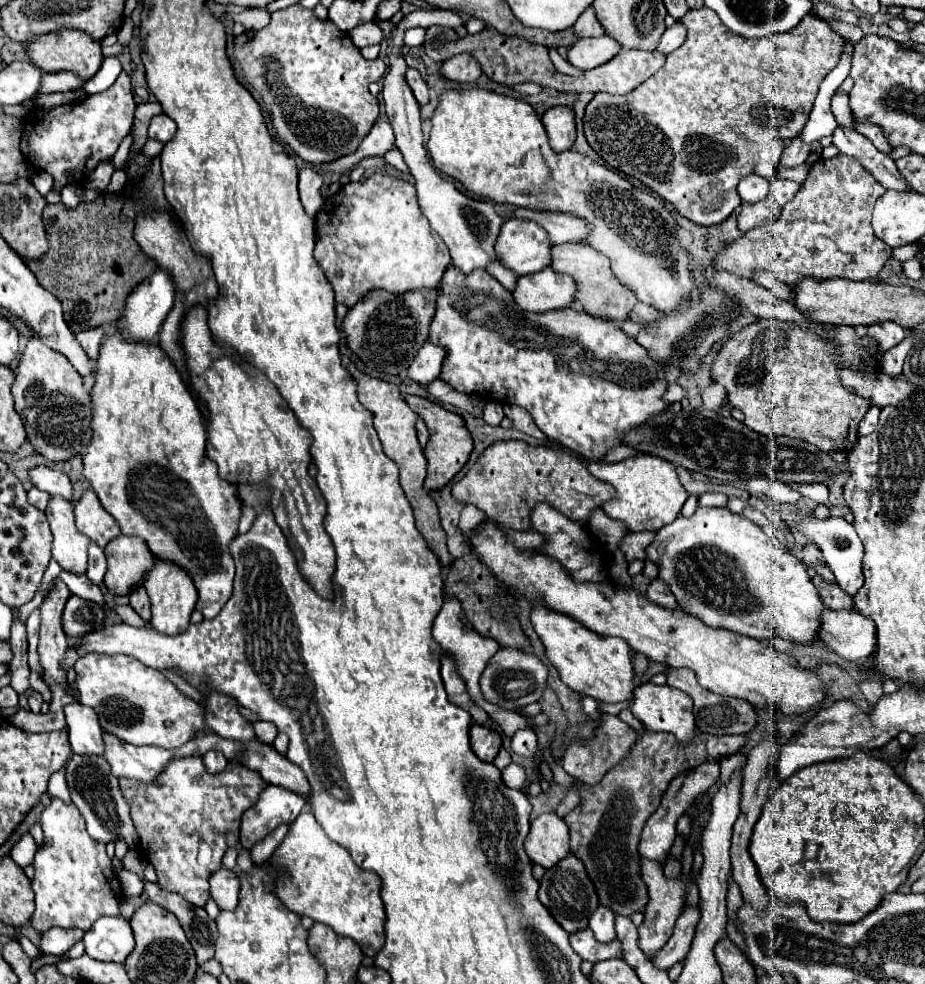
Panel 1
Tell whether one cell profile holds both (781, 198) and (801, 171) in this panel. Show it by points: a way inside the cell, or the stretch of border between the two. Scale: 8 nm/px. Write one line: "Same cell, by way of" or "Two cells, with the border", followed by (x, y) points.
Two cells, with the border (778, 176), (781, 176), (783, 179), (790, 179), (791, 181), (796, 181), (799, 185), (801, 185)

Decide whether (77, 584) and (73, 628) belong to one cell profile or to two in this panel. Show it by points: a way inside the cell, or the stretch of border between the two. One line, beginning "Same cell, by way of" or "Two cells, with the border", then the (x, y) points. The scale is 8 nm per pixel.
Two cells, with the border (72, 594), (77, 595), (77, 597), (82, 597), (83, 599), (89, 601), (94, 601), (96, 604), (102, 606)

